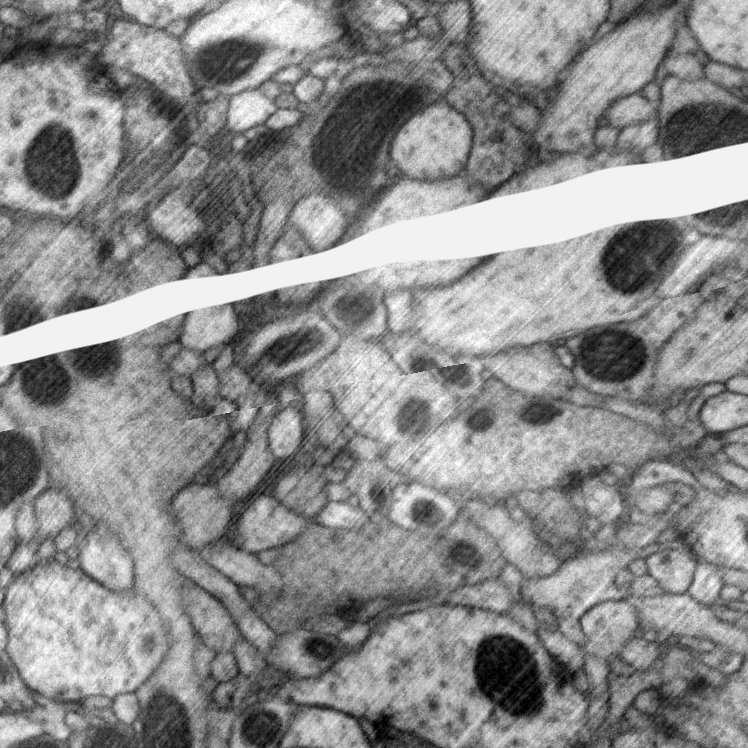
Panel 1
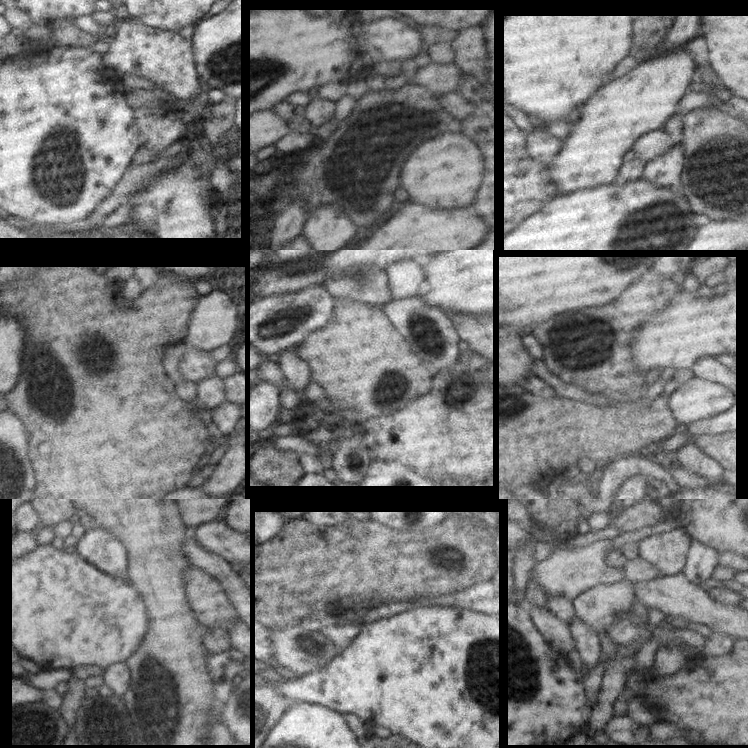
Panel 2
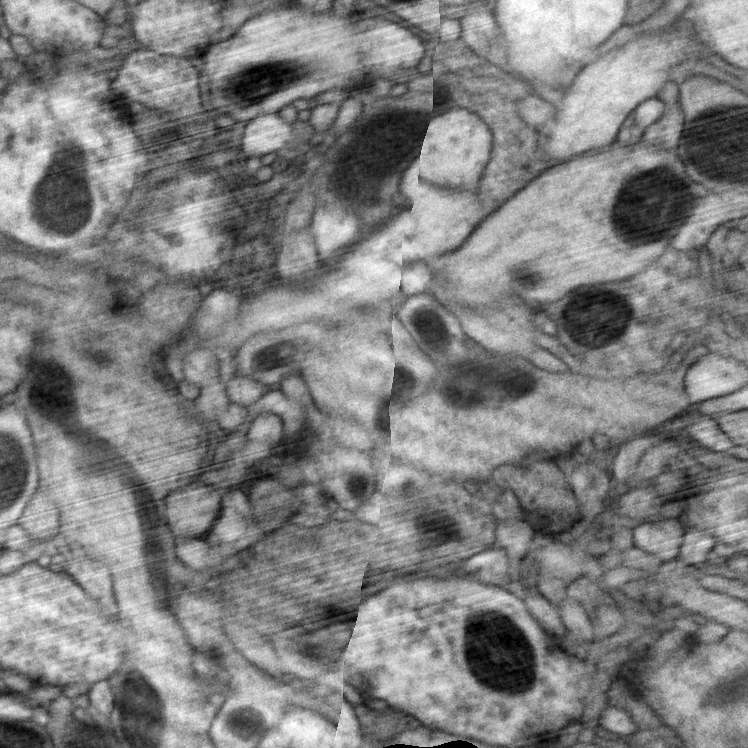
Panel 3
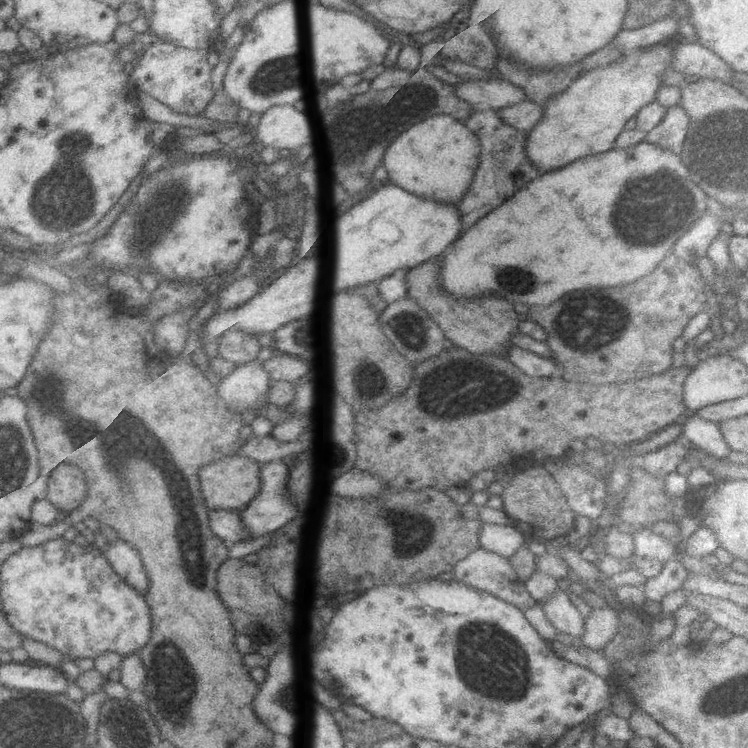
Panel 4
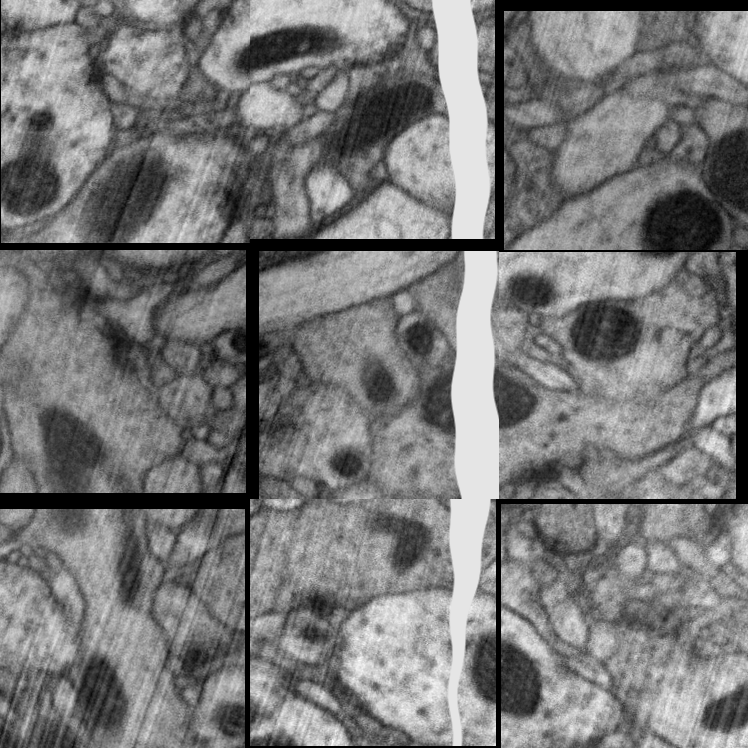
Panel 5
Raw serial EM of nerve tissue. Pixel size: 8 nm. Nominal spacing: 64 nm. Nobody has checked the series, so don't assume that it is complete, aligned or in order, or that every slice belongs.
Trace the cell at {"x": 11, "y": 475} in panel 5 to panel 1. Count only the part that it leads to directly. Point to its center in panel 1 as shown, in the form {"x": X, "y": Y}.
{"x": 53, "y": 510}

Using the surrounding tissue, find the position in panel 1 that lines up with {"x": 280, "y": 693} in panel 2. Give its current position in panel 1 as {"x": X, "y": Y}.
{"x": 293, "y": 700}

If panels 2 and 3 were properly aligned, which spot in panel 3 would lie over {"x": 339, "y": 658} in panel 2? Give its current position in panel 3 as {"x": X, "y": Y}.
{"x": 332, "y": 660}

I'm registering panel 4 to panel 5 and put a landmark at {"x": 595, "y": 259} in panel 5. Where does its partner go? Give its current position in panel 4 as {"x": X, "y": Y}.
{"x": 583, "y": 247}

